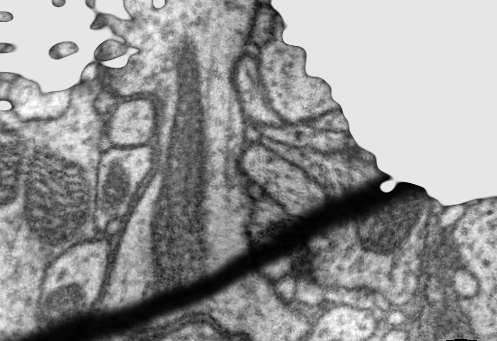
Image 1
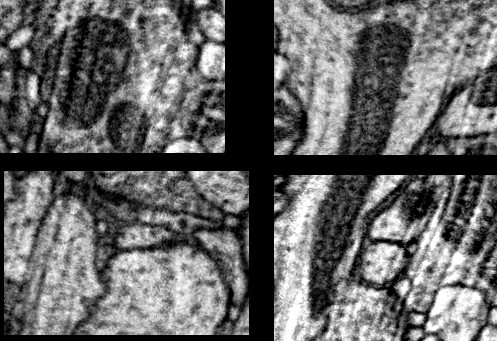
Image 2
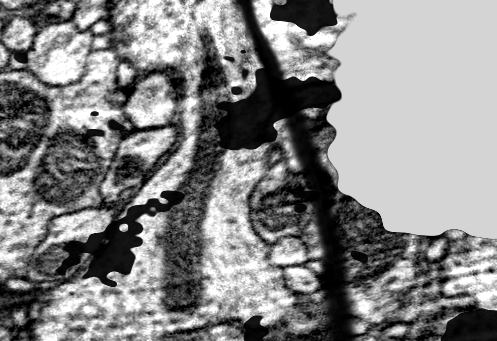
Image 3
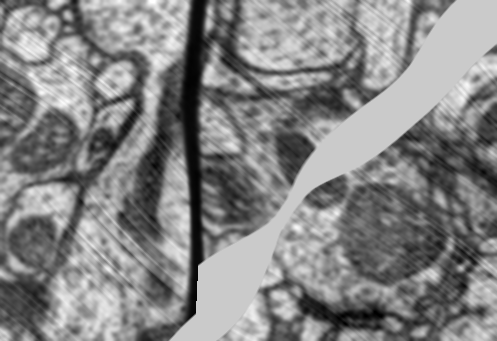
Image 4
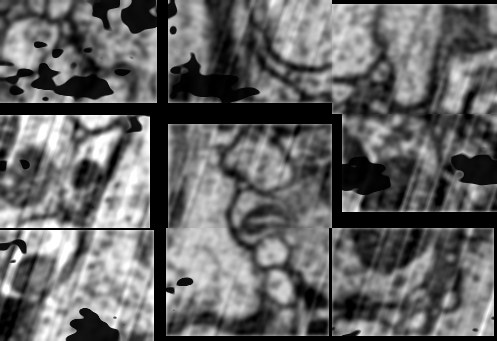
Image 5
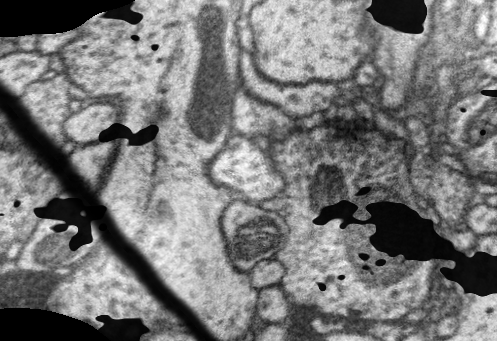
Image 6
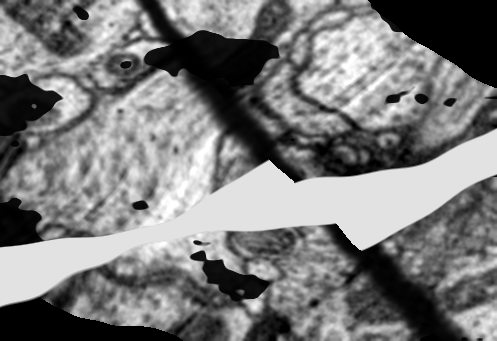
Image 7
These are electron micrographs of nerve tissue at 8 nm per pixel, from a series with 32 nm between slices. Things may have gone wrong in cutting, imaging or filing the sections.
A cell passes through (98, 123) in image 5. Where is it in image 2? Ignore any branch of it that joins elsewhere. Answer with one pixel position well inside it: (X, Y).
(380, 263)

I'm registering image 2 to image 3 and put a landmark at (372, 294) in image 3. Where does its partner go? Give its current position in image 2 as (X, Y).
(86, 6)

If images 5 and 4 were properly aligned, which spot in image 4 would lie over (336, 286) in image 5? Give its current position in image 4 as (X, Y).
(338, 294)

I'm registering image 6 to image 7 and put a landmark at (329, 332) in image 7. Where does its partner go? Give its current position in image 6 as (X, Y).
(359, 299)

